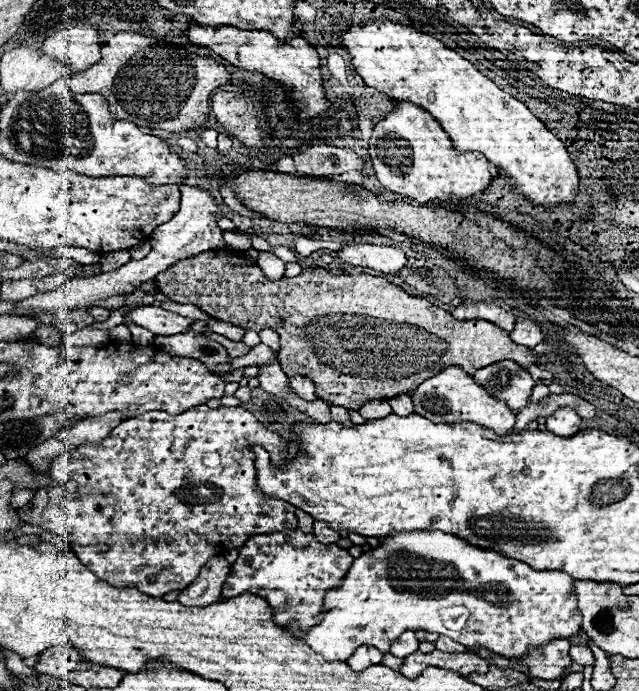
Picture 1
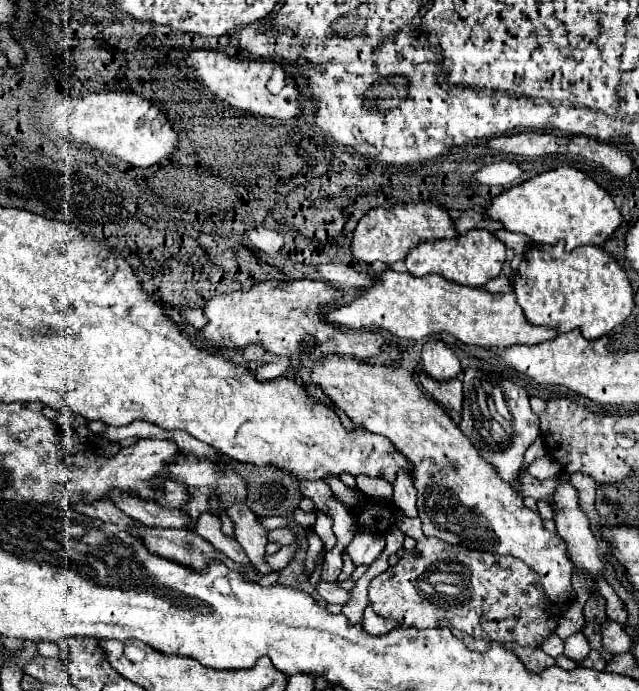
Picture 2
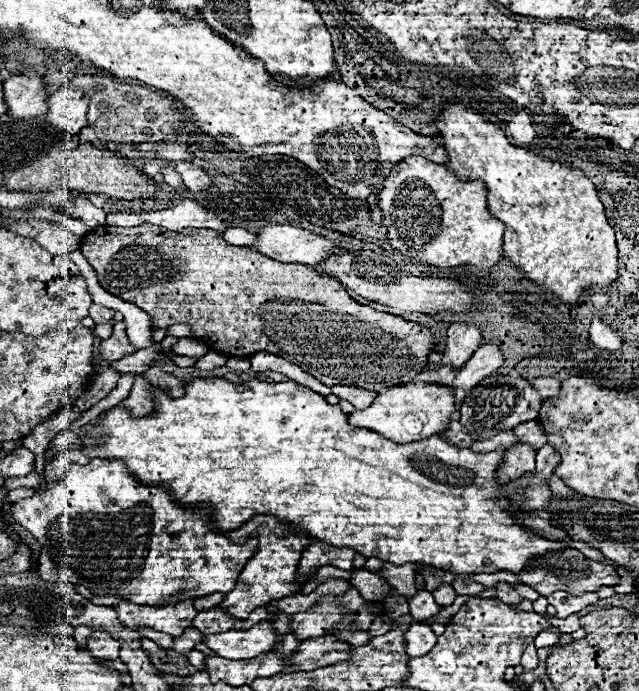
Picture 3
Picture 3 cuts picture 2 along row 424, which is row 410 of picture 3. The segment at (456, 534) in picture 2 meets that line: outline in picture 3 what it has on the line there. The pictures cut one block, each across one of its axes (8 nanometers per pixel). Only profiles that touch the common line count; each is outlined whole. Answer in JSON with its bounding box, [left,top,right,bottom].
[350,382,456,444]

